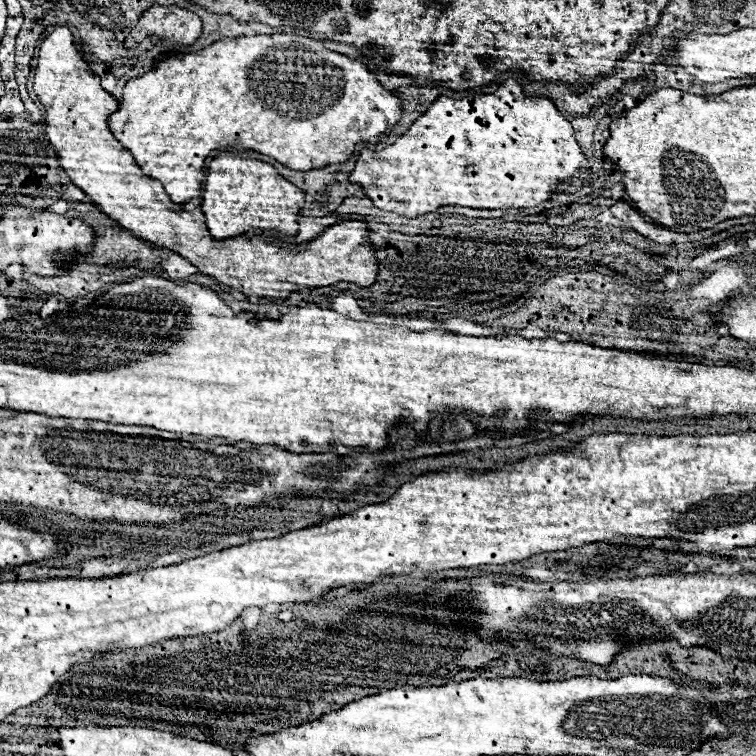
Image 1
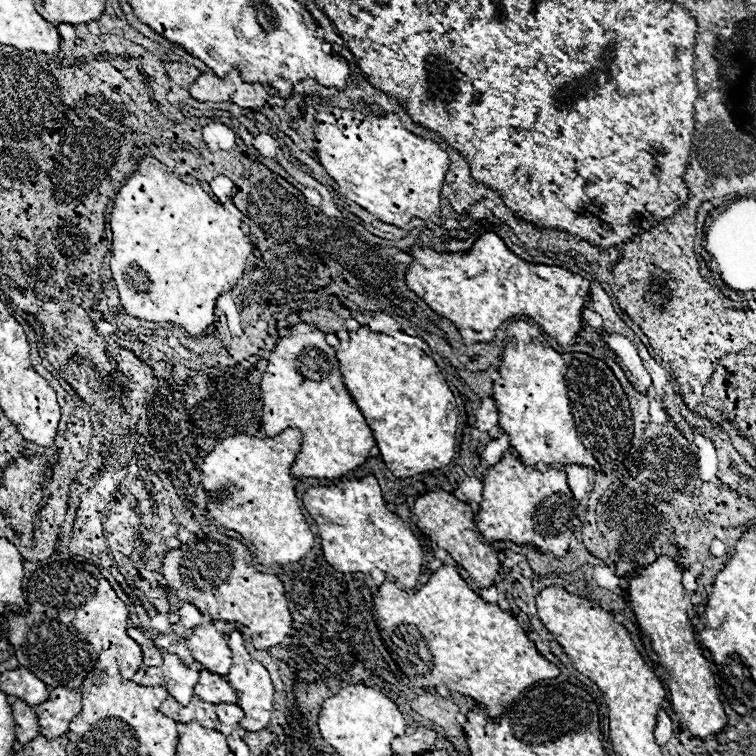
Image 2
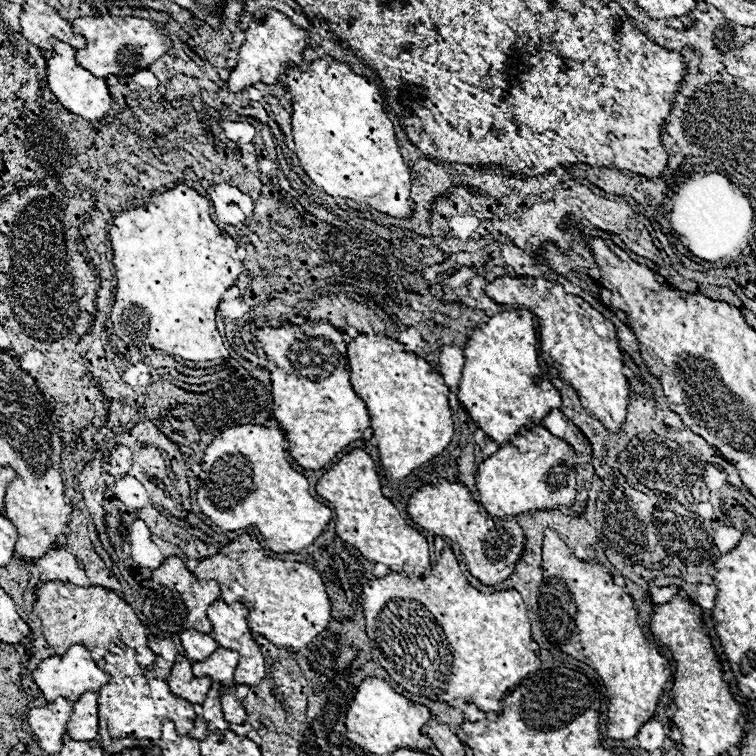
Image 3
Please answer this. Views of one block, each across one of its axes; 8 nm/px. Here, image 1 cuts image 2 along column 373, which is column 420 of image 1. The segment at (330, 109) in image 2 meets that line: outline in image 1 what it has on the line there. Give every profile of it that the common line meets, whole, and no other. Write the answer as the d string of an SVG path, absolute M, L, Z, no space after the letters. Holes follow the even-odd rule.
M516 78L506 80L494 94L476 94L476 96L468 96L462 100L452 100L448 96L440 96L394 144L390 144L384 150L364 148L360 152L360 158L358 158L352 174L350 174L350 182L360 184L366 190L366 196L378 208L388 210L388 212L396 212L396 214L406 216L406 218L434 212L438 206L470 206L470 208L490 208L490 210L494 210L494 208L534 208L534 206L540 206L542 202L550 200L554 196L556 186L560 186L560 188L564 186L564 188L568 188L568 192L578 192L580 188L584 188L588 184L590 178L592 178L592 172L588 168L586 156L580 152L580 146L574 138L572 124L564 118L564 114L554 106L554 102L550 98L528 96L524 92L524 86L518 84Z

